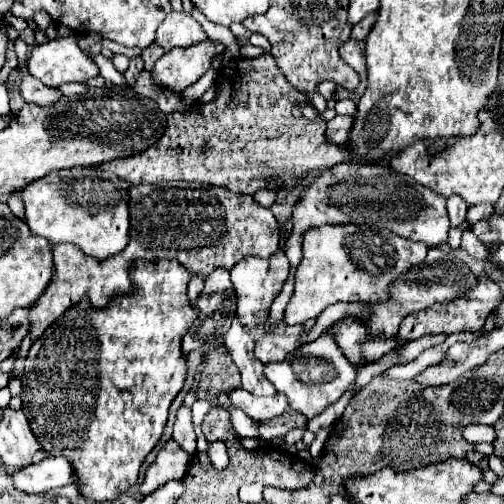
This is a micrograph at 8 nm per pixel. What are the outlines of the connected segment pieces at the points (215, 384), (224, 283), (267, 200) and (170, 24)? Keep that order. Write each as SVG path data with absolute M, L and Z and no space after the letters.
M224 346L214 348L204 354L202 378L200 378L196 398L204 398L212 406L220 406L218 394L228 394L230 390L240 388L240 386L242 386L240 370L232 362L232 358L228 356L228 350Z
M218 269L205 280L204 288L200 296L211 295L214 292L223 293L225 290L232 288L232 286L229 271Z
M262 188L262 190L256 192L256 198L258 198L260 206L270 208L274 204L274 200L276 200L276 190L274 188Z
M170 12L156 32L156 42L170 50L174 46L190 46L206 40L206 32L188 12Z

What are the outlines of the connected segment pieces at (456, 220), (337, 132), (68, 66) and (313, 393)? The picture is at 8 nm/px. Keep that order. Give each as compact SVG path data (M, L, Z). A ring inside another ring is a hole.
M450 196L448 198L448 216L450 216L450 222L452 226L460 224L464 218L466 218L466 212L468 212L468 204L460 198L460 196Z
M334 116L326 124L326 138L332 144L342 144L344 136L348 136L348 128L352 126L352 116Z
M68 36L36 44L26 62L28 72L48 88L68 82L86 82L98 76L96 62L78 48L78 38Z
M320 336L318 340L304 344L304 348L288 354L284 362L272 362L264 366L264 376L274 384L274 388L284 392L290 406L308 418L318 416L330 404L338 402L356 380L356 374L356 368L344 358L340 348L336 348L336 342L328 340L328 336Z

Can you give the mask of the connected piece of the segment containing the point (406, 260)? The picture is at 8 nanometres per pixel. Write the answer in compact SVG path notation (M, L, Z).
M328 224L310 228L304 234L302 250L304 256L296 270L294 296L284 312L284 320L288 324L304 324L306 320L320 316L324 308L336 302L386 302L390 298L390 284L400 274L418 266L426 258L428 246L396 236L390 230L376 230L356 224Z

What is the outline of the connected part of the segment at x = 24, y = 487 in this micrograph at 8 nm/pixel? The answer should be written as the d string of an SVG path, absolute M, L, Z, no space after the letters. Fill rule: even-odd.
M54 456L14 472L12 480L14 480L14 488L22 492L48 494L56 488L72 484L74 474L72 474L72 466L68 464L68 460L64 460L64 456Z

